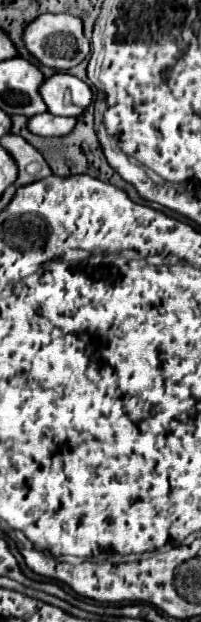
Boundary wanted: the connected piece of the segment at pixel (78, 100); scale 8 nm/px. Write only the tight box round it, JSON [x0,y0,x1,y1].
[40,74,92,116]

